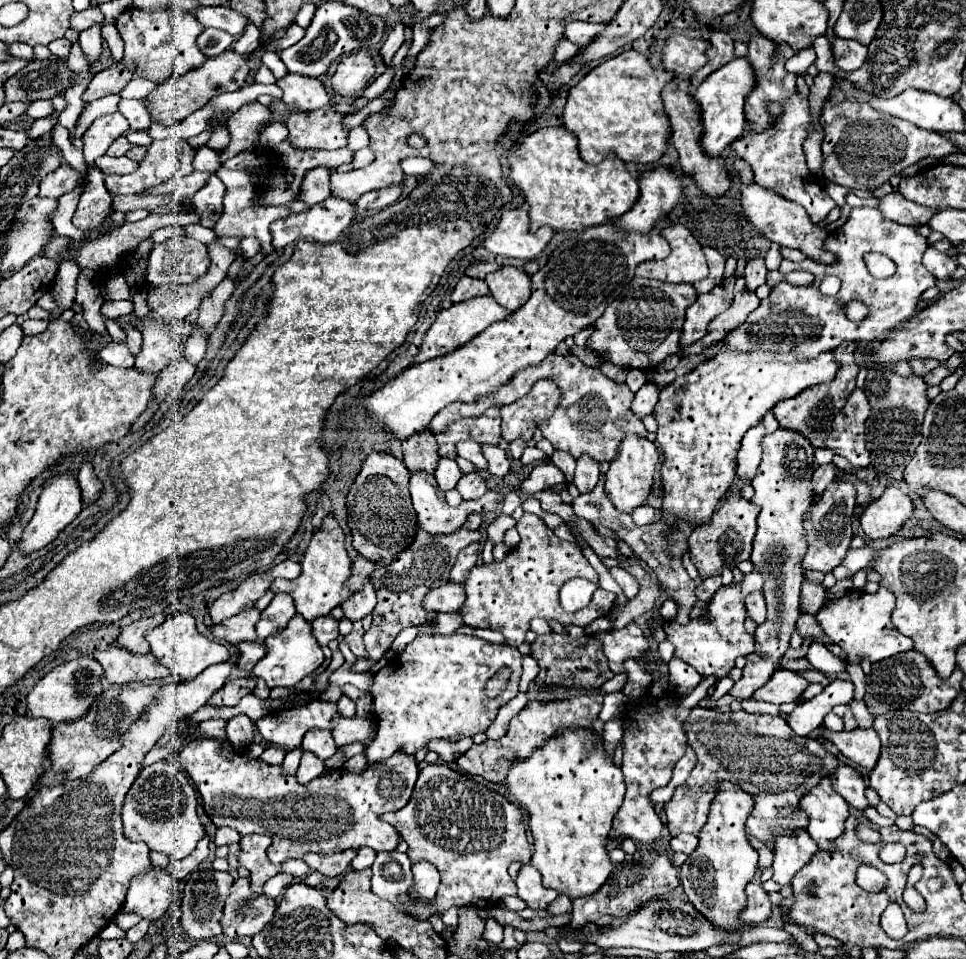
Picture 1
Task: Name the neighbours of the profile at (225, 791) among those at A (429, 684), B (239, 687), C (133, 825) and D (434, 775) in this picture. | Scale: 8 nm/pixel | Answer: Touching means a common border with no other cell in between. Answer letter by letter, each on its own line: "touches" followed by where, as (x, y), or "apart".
A: touches (384, 759)
B: apart
C: touches (190, 779)
D: touches (398, 809)

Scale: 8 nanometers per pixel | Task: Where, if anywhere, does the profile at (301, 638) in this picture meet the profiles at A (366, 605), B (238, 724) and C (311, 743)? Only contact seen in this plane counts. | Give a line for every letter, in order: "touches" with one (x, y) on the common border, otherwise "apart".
A: apart
B: apart
C: apart

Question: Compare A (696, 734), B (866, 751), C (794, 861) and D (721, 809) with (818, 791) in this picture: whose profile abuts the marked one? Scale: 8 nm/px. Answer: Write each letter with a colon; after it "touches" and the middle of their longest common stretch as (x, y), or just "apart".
A: touches (803, 795)
B: apart
C: touches (812, 839)
D: apart

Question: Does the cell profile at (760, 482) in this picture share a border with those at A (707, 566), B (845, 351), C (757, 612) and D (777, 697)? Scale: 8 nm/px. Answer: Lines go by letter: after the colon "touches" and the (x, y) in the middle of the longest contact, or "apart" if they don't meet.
A: touches (756, 525)
B: touches (800, 434)
C: touches (766, 609)
D: touches (764, 683)

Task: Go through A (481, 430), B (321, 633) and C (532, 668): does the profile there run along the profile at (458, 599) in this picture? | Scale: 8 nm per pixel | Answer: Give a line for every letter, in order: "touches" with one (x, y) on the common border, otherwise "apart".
A: apart
B: apart
C: apart

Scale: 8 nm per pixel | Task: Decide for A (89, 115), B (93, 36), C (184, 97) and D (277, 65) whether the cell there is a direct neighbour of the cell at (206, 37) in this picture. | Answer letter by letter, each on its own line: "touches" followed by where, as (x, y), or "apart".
A: apart
B: apart
C: touches (219, 53)
D: apart

